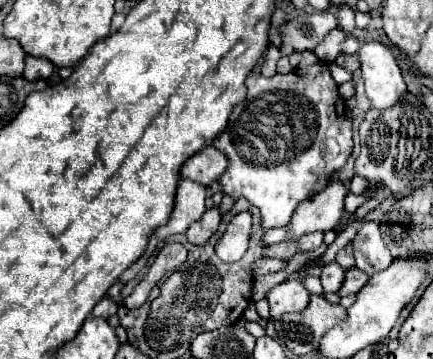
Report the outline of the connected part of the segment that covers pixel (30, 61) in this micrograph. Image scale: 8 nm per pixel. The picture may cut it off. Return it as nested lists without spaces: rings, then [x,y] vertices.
[[[27,56],[25,58],[25,72],[23,72],[23,78],[25,80],[39,80],[39,78],[49,78],[53,74],[55,66],[45,60],[45,58],[35,58],[35,56]]]

